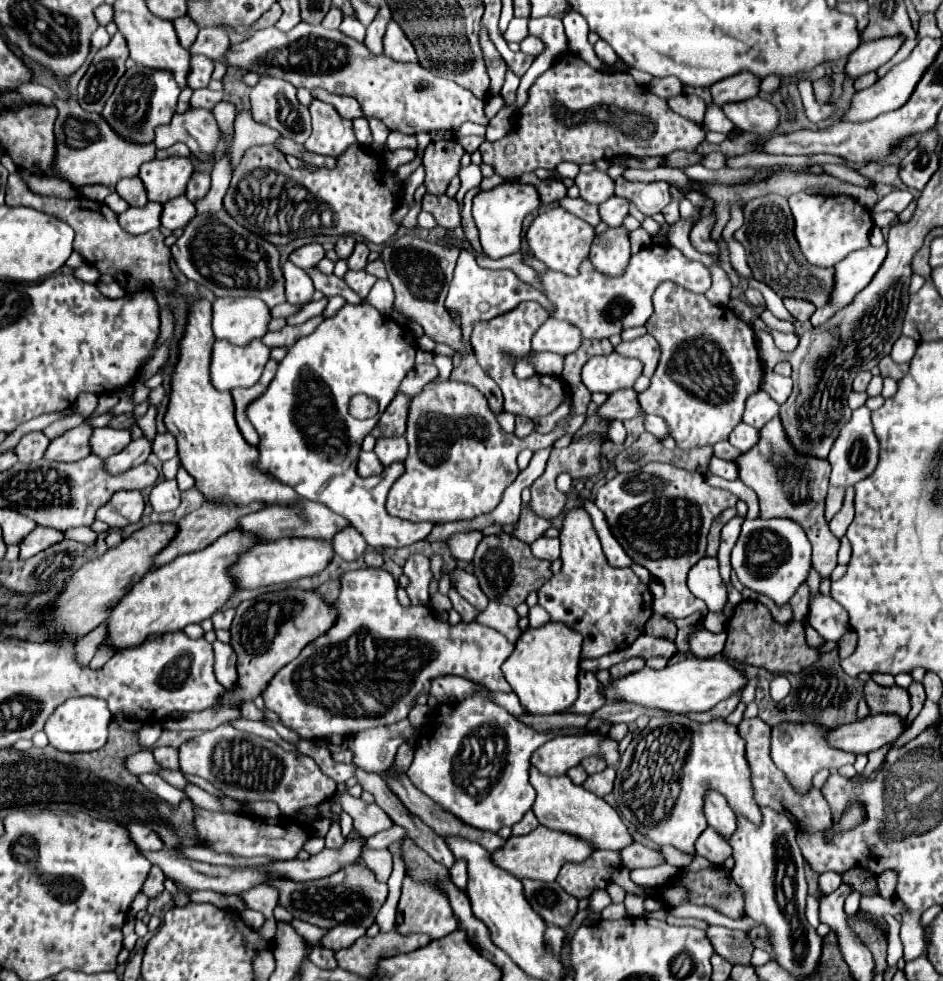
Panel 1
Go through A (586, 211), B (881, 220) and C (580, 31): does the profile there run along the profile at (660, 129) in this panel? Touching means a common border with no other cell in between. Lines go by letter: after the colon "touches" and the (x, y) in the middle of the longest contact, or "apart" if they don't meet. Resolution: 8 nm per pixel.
A: apart
B: apart
C: touches (590, 65)

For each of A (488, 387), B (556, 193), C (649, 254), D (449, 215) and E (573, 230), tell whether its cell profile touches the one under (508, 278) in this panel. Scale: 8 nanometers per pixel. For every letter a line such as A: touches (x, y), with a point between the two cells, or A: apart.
A: touches (450, 282)
B: apart
C: touches (546, 299)
D: apart
E: apart

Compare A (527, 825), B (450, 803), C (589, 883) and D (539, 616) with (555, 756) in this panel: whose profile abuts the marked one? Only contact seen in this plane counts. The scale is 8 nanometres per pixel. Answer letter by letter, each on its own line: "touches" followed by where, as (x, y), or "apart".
A: apart
B: touches (554, 737)
C: apart
D: apart

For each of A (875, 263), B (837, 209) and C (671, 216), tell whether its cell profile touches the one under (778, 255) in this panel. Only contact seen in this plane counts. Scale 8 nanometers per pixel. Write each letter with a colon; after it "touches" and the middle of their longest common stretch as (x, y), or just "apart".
A: touches (832, 292)
B: touches (800, 246)
C: apart

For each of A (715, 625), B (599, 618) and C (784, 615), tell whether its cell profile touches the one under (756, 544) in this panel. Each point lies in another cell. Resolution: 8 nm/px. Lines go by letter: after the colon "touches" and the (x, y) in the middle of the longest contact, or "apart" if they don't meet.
A: apart
B: apart
C: touches (772, 599)

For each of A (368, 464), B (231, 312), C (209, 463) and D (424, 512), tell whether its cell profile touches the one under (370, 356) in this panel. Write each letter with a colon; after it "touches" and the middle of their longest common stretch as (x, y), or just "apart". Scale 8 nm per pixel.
A: touches (361, 475)
B: apart
C: touches (273, 475)
D: touches (396, 516)

